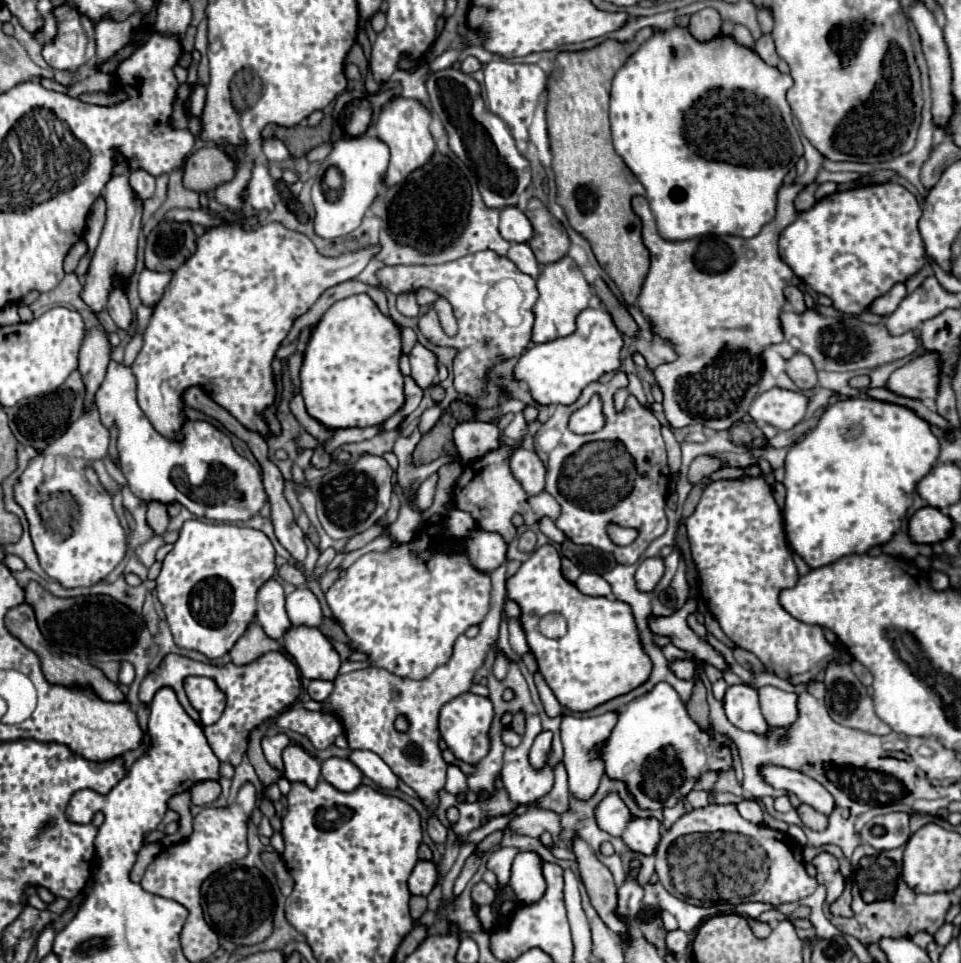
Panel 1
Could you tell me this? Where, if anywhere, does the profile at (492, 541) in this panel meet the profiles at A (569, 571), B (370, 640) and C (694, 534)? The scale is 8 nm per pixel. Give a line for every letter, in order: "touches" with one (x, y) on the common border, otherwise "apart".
A: apart
B: touches (469, 560)
C: apart

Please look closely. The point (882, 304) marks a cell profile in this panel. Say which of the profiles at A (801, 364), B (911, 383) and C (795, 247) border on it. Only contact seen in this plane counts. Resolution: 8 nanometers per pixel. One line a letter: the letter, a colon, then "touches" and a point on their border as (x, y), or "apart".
A: apart
B: apart
C: touches (884, 293)

